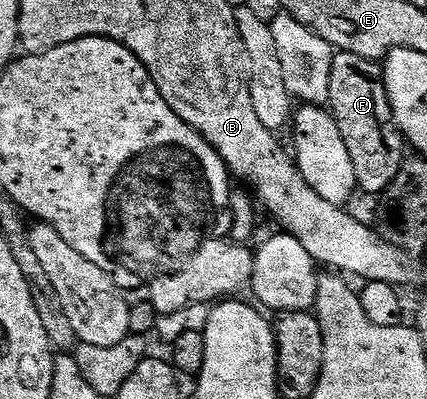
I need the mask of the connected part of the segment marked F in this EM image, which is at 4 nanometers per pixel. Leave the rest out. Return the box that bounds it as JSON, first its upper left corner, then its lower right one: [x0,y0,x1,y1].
[327,51,406,196]

